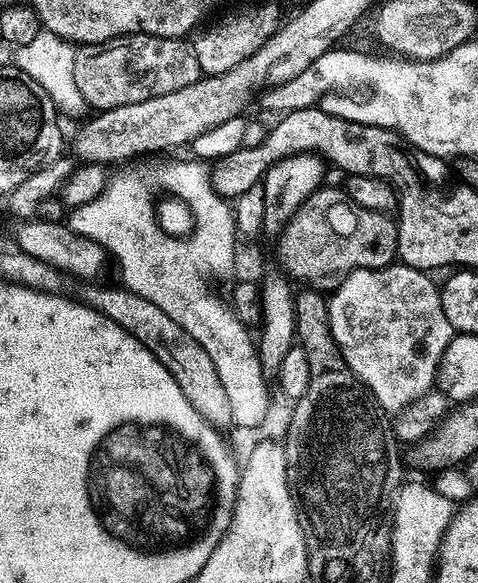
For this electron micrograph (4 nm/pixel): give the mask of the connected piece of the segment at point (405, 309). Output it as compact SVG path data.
M393 262L386 268L359 268L354 270L347 276L340 284L340 287L335 292L331 293L330 299L332 300L326 305L328 313L328 321L332 327L332 337L336 340L337 346L340 348L340 354L344 358L344 363L350 369L359 383L364 384L374 394L377 404L385 413L392 412L391 414L399 413L401 410L407 409L413 405L422 396L433 391L434 385L438 380L438 369L440 367L440 359L446 350L446 346L452 341L454 335L454 325L448 321L448 313L446 311L445 301L442 299L442 292L436 289L436 284L431 280L427 271L419 268L412 268L409 264L403 262Z

